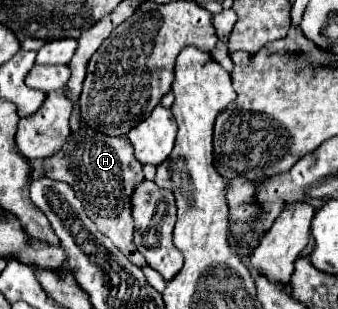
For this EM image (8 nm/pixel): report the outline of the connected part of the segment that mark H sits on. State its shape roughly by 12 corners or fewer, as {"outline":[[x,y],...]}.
{"outline":[[90,128],[48,158],[86,214],[130,262],[128,198],[144,180],[128,138]]}

